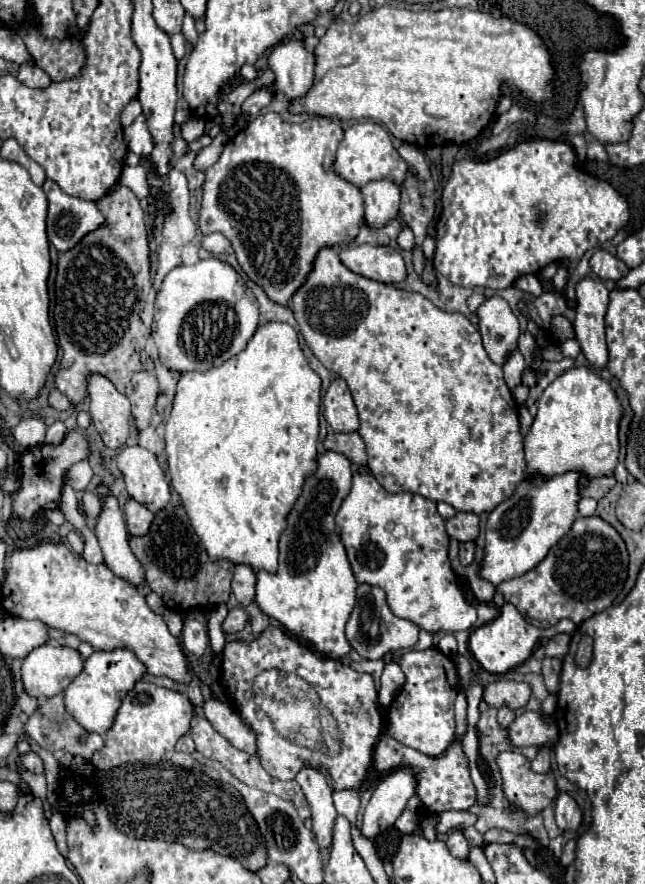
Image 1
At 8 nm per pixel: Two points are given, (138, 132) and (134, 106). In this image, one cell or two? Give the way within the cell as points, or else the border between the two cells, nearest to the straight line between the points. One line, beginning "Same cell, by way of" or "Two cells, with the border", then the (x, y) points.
Two cells, with the border (123, 128), (131, 126), (132, 122), (135, 122), (135, 119), (142, 113)

